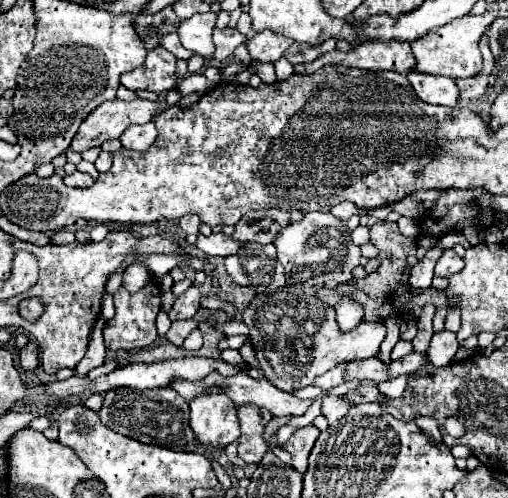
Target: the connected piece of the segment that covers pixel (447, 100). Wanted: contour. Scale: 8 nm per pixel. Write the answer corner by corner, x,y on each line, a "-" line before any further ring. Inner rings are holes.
410,71
408,81
424,103
446,105
446,107
456,107
458,103
458,85
452,77
438,77
438,75

